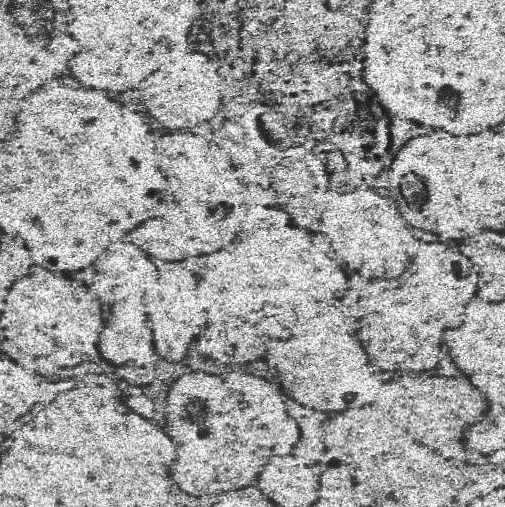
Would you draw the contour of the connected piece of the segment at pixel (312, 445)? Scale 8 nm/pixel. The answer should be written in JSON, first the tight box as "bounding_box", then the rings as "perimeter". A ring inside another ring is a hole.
{"bounding_box":[288,403,332,475],"perimeter":[[[292,403],[288,405],[288,415],[298,423],[300,431],[300,439],[294,445],[294,455],[298,455],[298,459],[302,459],[316,475],[322,475],[332,465],[332,457],[322,441],[322,421],[318,413]]]}

